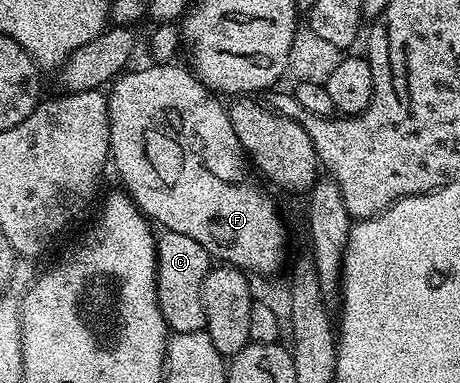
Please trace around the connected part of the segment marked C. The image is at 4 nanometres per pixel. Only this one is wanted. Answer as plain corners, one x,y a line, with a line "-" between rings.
161,230
156,235
156,296
158,309
169,332
200,333
205,330
206,313
202,309
202,281
210,266
208,251
186,237
186,233

